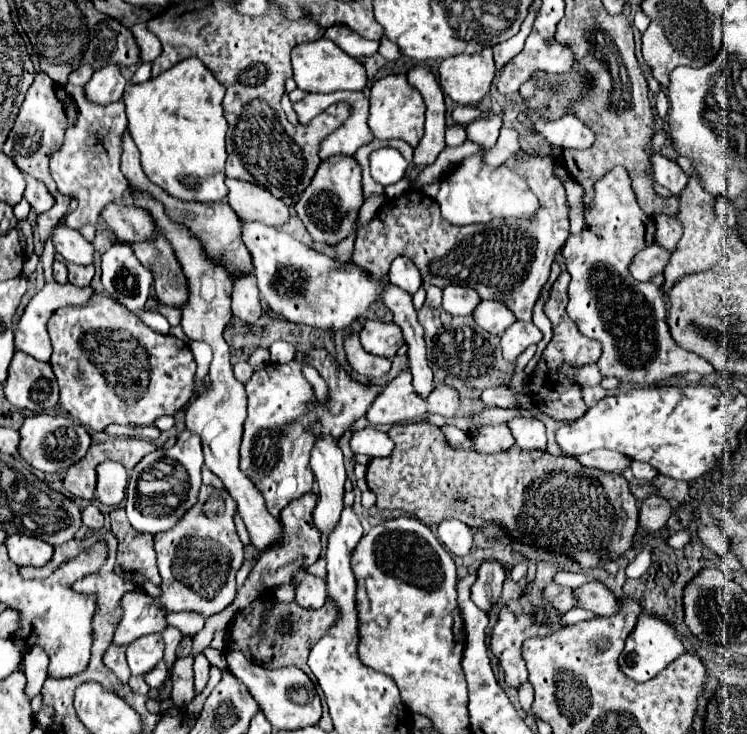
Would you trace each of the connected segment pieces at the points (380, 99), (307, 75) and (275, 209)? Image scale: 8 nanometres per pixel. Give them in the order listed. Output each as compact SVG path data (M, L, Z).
M389 74L371 86L369 128L373 130L377 140L401 138L415 148L415 144L419 144L423 136L423 122L425 122L425 104L421 94L407 82L407 74Z
M319 38L315 42L299 44L291 50L293 62L293 80L299 90L305 92L335 92L335 90L363 90L367 84L367 74L363 64L357 58L347 56L339 46L331 44L327 38Z
M225 180L229 188L229 204L241 220L263 222L267 226L283 226L289 220L289 208L283 198L275 198L265 188L245 180Z

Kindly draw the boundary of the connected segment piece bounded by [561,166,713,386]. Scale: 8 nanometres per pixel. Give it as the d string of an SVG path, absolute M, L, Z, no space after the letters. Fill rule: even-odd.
M615 166L609 170L601 180L593 184L595 196L591 208L585 208L585 226L579 234L571 234L563 246L563 260L567 266L567 272L571 274L569 282L569 304L567 304L567 314L569 318L577 324L579 332L597 338L603 344L603 354L597 362L599 370L603 376L615 376L621 382L629 384L639 384L639 386L655 386L665 382L671 376L697 372L701 376L713 374L711 364L703 360L701 356L683 350L669 334L669 326L665 322L665 296L661 286L655 284L641 284L635 282L633 276L629 274L629 264L633 256L643 250L653 238L655 238L655 222L643 212L641 218L641 208L635 200L635 192L631 188L629 174L623 166Z

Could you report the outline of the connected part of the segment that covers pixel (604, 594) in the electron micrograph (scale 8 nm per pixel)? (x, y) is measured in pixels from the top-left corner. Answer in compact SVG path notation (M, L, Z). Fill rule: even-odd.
M589 582L575 590L579 606L587 608L599 616L615 616L621 610L617 596L601 582Z

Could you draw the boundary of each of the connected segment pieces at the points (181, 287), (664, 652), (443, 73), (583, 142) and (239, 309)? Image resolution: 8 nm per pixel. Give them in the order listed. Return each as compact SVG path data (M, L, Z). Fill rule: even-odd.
M157 236L147 242L129 242L137 260L151 270L153 288L161 304L179 306L187 302L187 284L179 262L175 260L173 248L167 238Z
M643 614L625 642L625 648L619 656L619 666L621 666L621 672L625 676L629 676L631 680L645 682L645 680L651 680L653 676L657 676L663 668L666 668L683 652L685 652L685 648L683 648L681 640L675 636L675 630L667 622L657 620L651 614Z
M485 48L479 54L459 54L447 58L439 66L443 92L463 106L477 104L489 92L493 74L495 64L491 48Z
M531 112L531 122L553 146L561 150L567 150L567 148L585 150L585 148L591 148L591 144L595 142L595 134L573 114L567 114L559 120L549 122L549 120L541 120L537 114Z
M241 274L233 282L233 316L253 324L261 316L261 306L259 306L259 290L257 290L257 280L253 274Z

